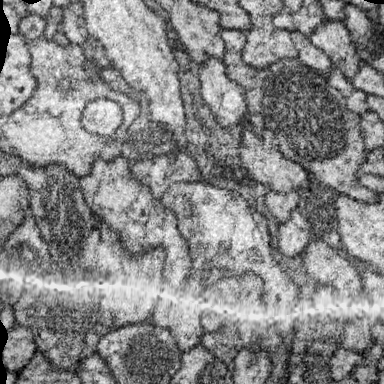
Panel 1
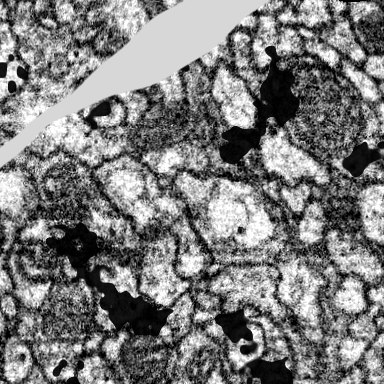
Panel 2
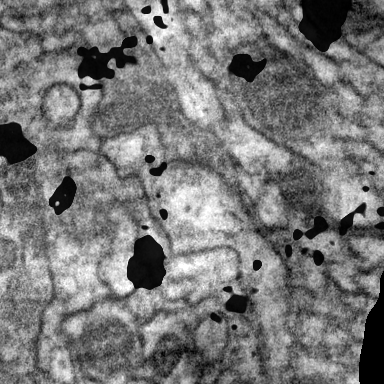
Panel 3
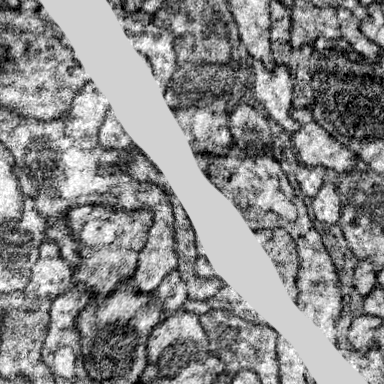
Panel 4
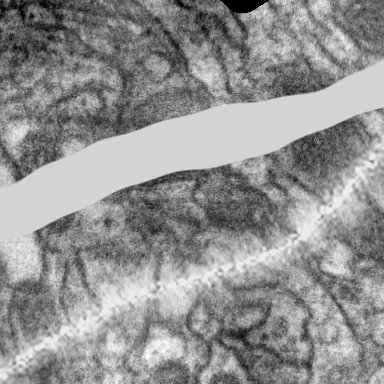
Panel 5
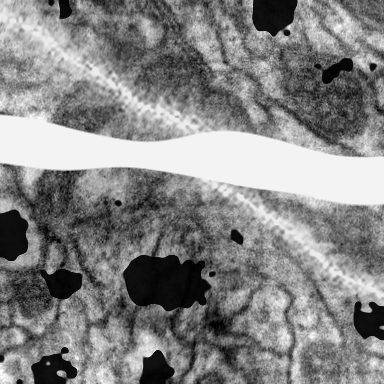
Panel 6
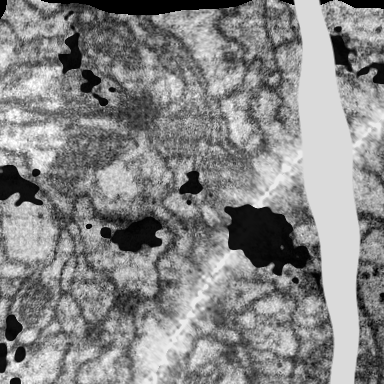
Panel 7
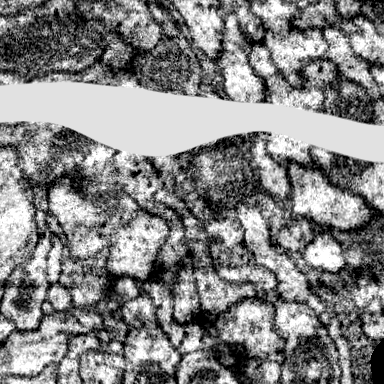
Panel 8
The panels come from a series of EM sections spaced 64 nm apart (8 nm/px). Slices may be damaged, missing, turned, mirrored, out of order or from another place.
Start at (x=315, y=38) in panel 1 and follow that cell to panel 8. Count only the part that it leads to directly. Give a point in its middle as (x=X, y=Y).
(x=367, y=43)

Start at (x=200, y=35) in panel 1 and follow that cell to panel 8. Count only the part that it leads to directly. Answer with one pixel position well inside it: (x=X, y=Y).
(x=241, y=84)

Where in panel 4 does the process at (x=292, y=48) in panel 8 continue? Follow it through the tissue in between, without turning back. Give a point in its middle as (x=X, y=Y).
(x=308, y=22)

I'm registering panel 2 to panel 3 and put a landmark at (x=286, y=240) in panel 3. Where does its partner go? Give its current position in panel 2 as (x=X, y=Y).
(x=329, y=262)

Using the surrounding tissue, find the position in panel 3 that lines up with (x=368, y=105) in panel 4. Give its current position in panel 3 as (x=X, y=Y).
(x=305, y=107)

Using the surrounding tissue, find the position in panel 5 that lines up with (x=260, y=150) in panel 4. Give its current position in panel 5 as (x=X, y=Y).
(x=238, y=216)

